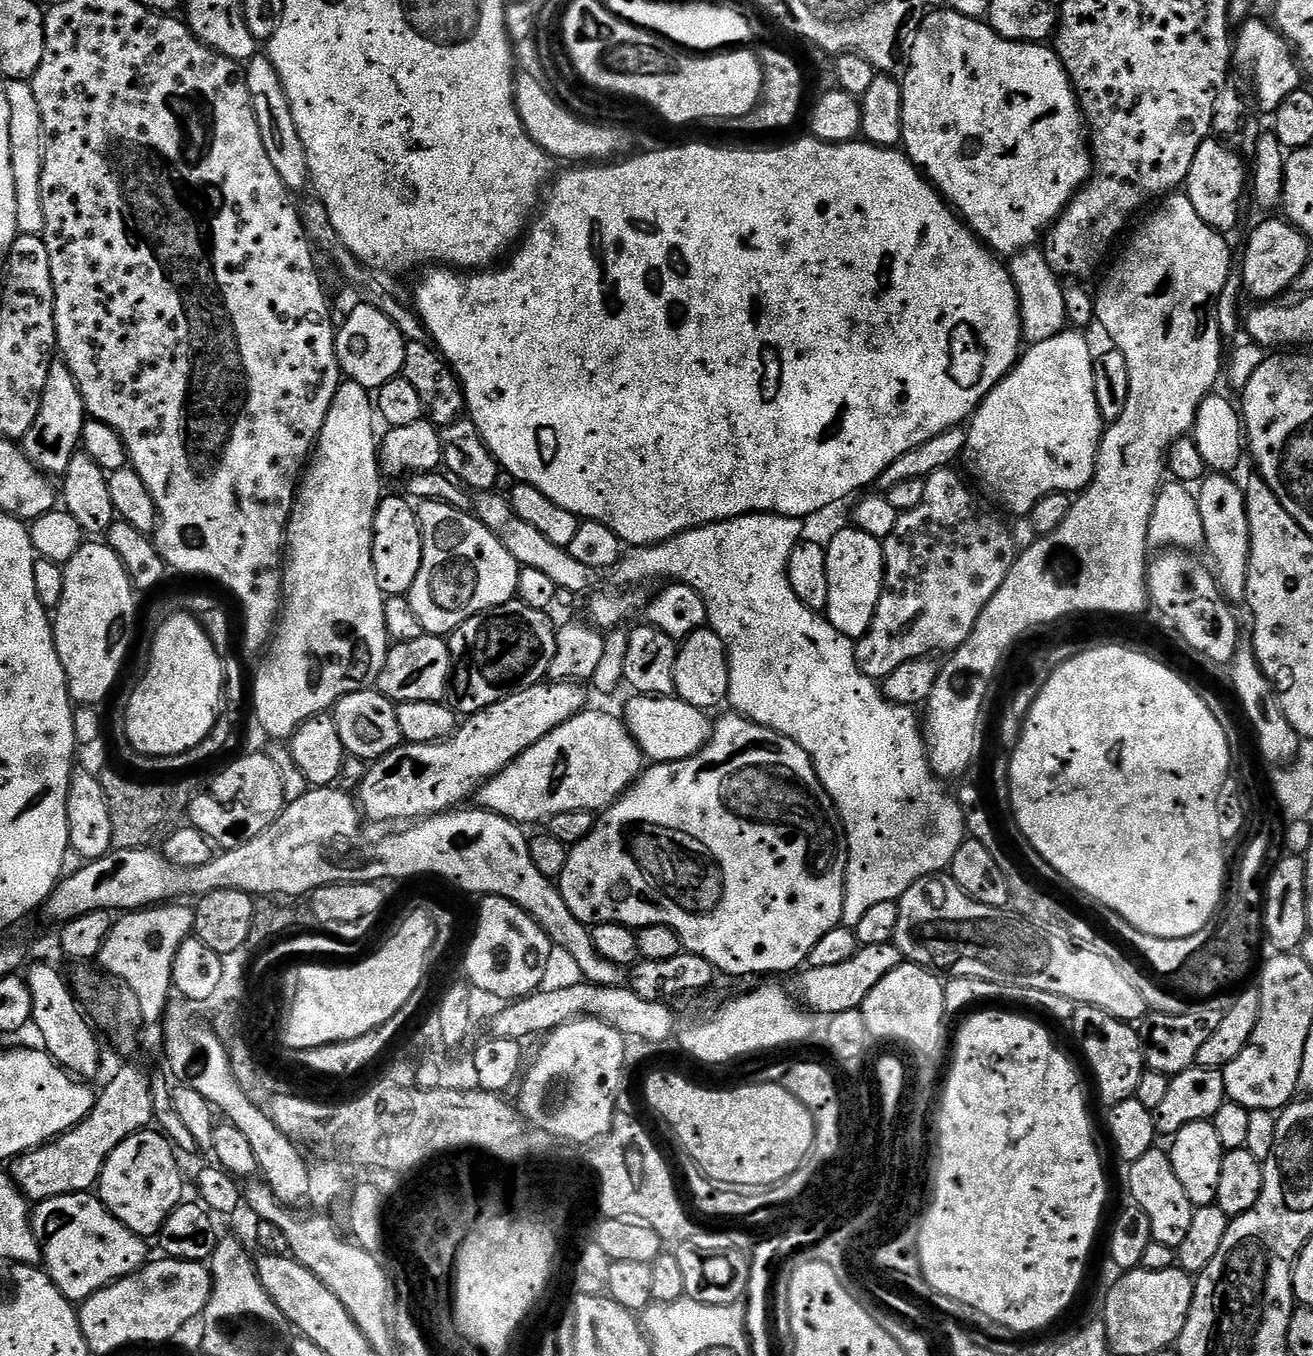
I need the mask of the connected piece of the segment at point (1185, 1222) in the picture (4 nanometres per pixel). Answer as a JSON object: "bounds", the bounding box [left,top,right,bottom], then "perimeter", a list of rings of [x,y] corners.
{"bounds":[1127,1146,1193,1249],"perimeter":[[[1154,1146],[1142,1158],[1127,1165],[1128,1192],[1132,1195],[1131,1203],[1145,1212],[1150,1218],[1150,1230],[1153,1240],[1162,1242],[1162,1246],[1179,1249],[1190,1231],[1190,1218],[1193,1206],[1190,1198],[1186,1198],[1186,1189],[1178,1182],[1178,1174],[1174,1174],[1172,1157],[1160,1146]]]}

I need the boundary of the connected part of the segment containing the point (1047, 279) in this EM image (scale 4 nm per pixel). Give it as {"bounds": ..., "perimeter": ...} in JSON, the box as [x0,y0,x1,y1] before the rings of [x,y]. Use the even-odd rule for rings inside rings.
{"bounds":[1007,246,1069,346],"perimeter":[[[1036,246],[1024,248],[1011,257],[1007,265],[1008,273],[1012,275],[1012,281],[1020,299],[1023,343],[1031,346],[1038,342],[1046,342],[1046,338],[1054,338],[1059,332],[1065,331],[1069,327],[1064,297],[1065,285],[1050,266],[1050,262],[1046,262],[1043,251]]]}

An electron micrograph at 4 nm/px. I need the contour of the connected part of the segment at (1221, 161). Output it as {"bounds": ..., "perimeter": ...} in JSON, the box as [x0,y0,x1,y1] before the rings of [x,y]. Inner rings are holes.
{"bounds":[1186,138,1246,234],"perimeter":[[[1215,138],[1204,140],[1202,146],[1198,146],[1198,154],[1194,154],[1194,162],[1190,162],[1186,181],[1186,195],[1190,202],[1194,202],[1198,218],[1202,218],[1202,222],[1221,234],[1228,234],[1239,222],[1240,208],[1236,203],[1246,196],[1246,164],[1236,152],[1235,154]]]}

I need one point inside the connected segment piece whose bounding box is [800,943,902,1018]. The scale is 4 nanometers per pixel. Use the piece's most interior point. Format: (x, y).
(832, 990)

